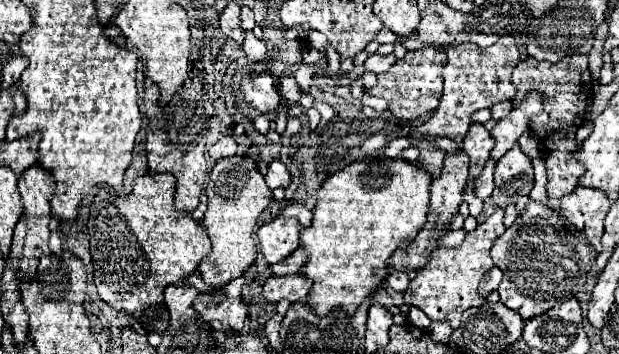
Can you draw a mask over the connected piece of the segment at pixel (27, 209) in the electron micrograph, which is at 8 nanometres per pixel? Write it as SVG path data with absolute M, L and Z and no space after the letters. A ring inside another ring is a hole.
M38 163L32 165L30 169L26 169L20 179L18 179L18 191L24 203L24 213L26 213L26 221L28 221L28 235L24 241L24 255L22 255L22 267L20 267L20 279L26 277L30 279L36 273L38 261L42 255L50 253L48 247L48 237L50 237L50 219L52 219L52 211L50 211L50 197L54 193L54 179L48 175L46 169L42 169Z

